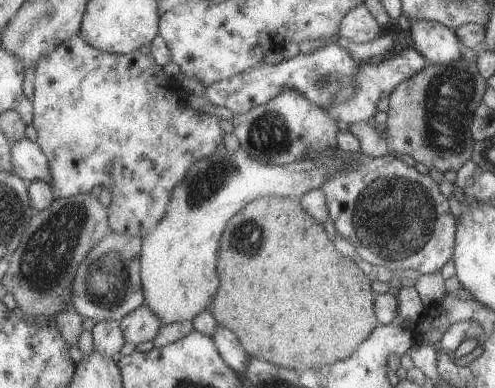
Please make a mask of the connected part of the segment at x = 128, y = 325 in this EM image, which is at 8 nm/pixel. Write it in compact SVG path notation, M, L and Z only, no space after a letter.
M144 304L135 308L121 320L125 342L132 342L135 345L154 340L161 326L162 321Z

